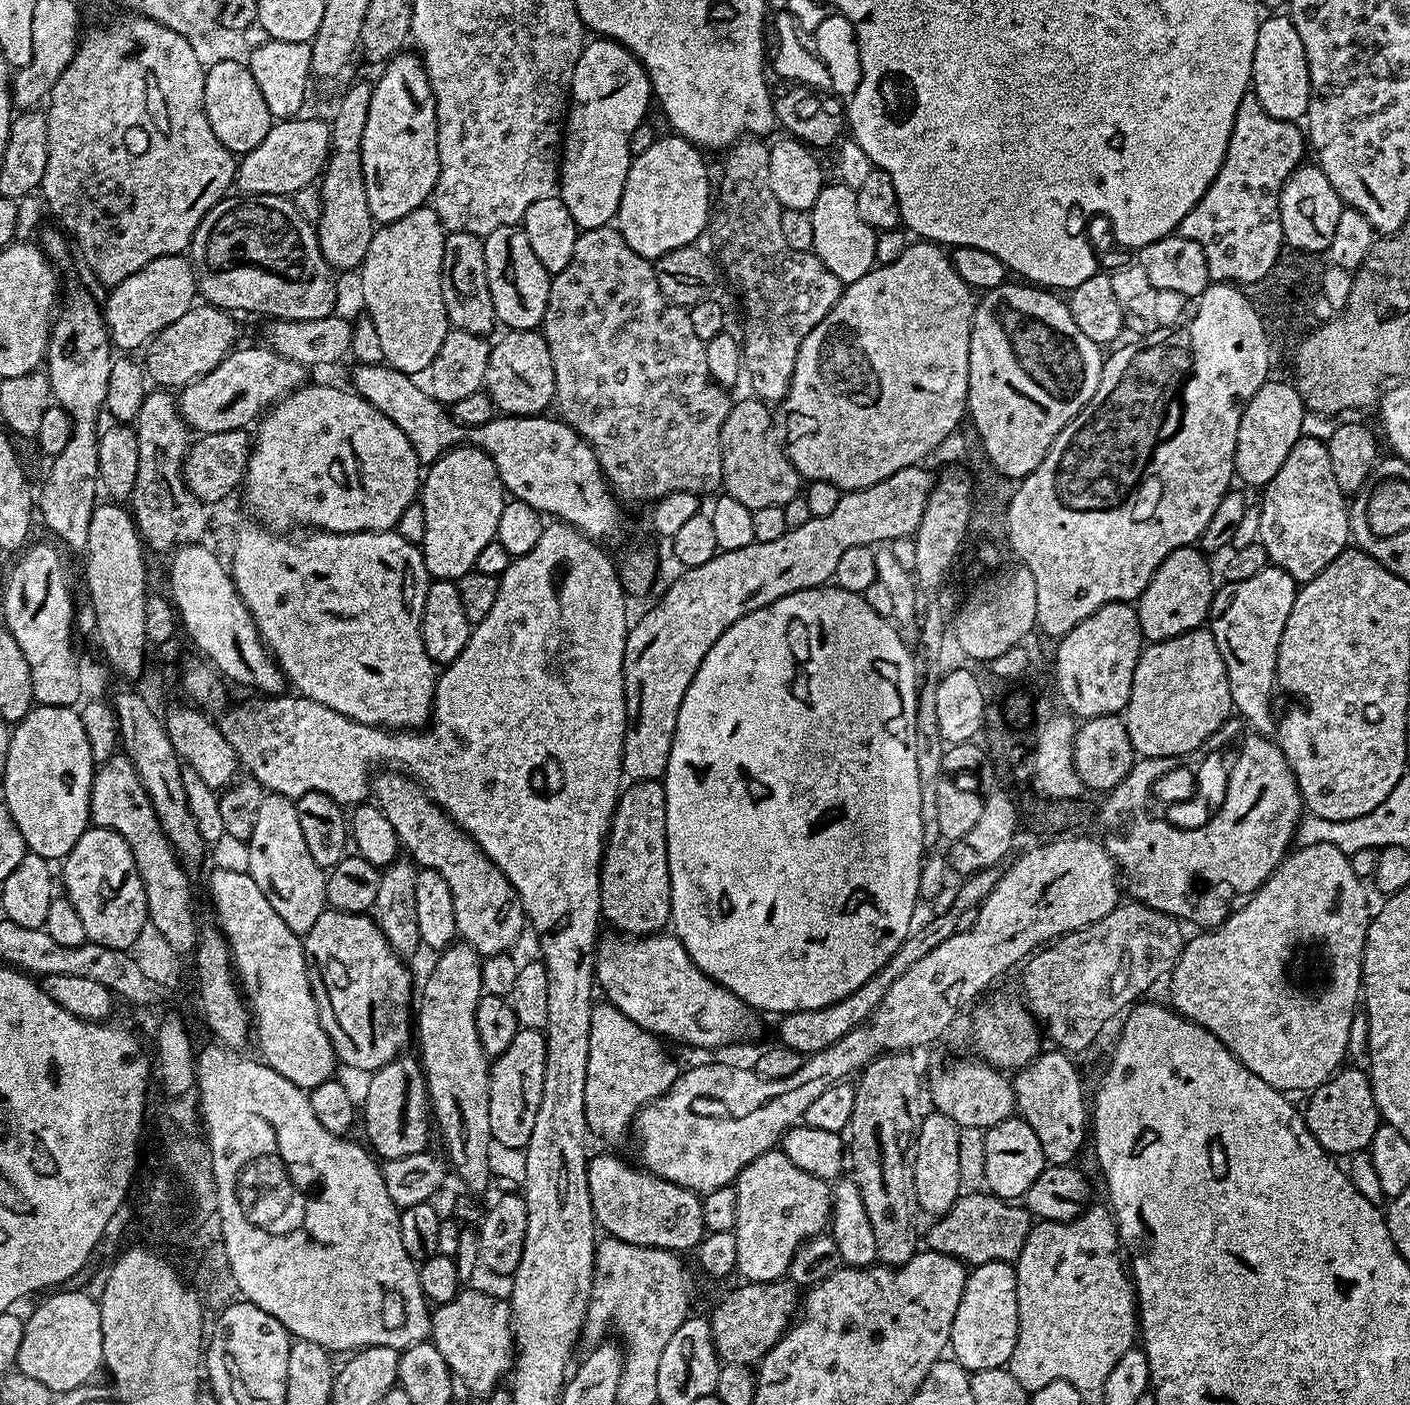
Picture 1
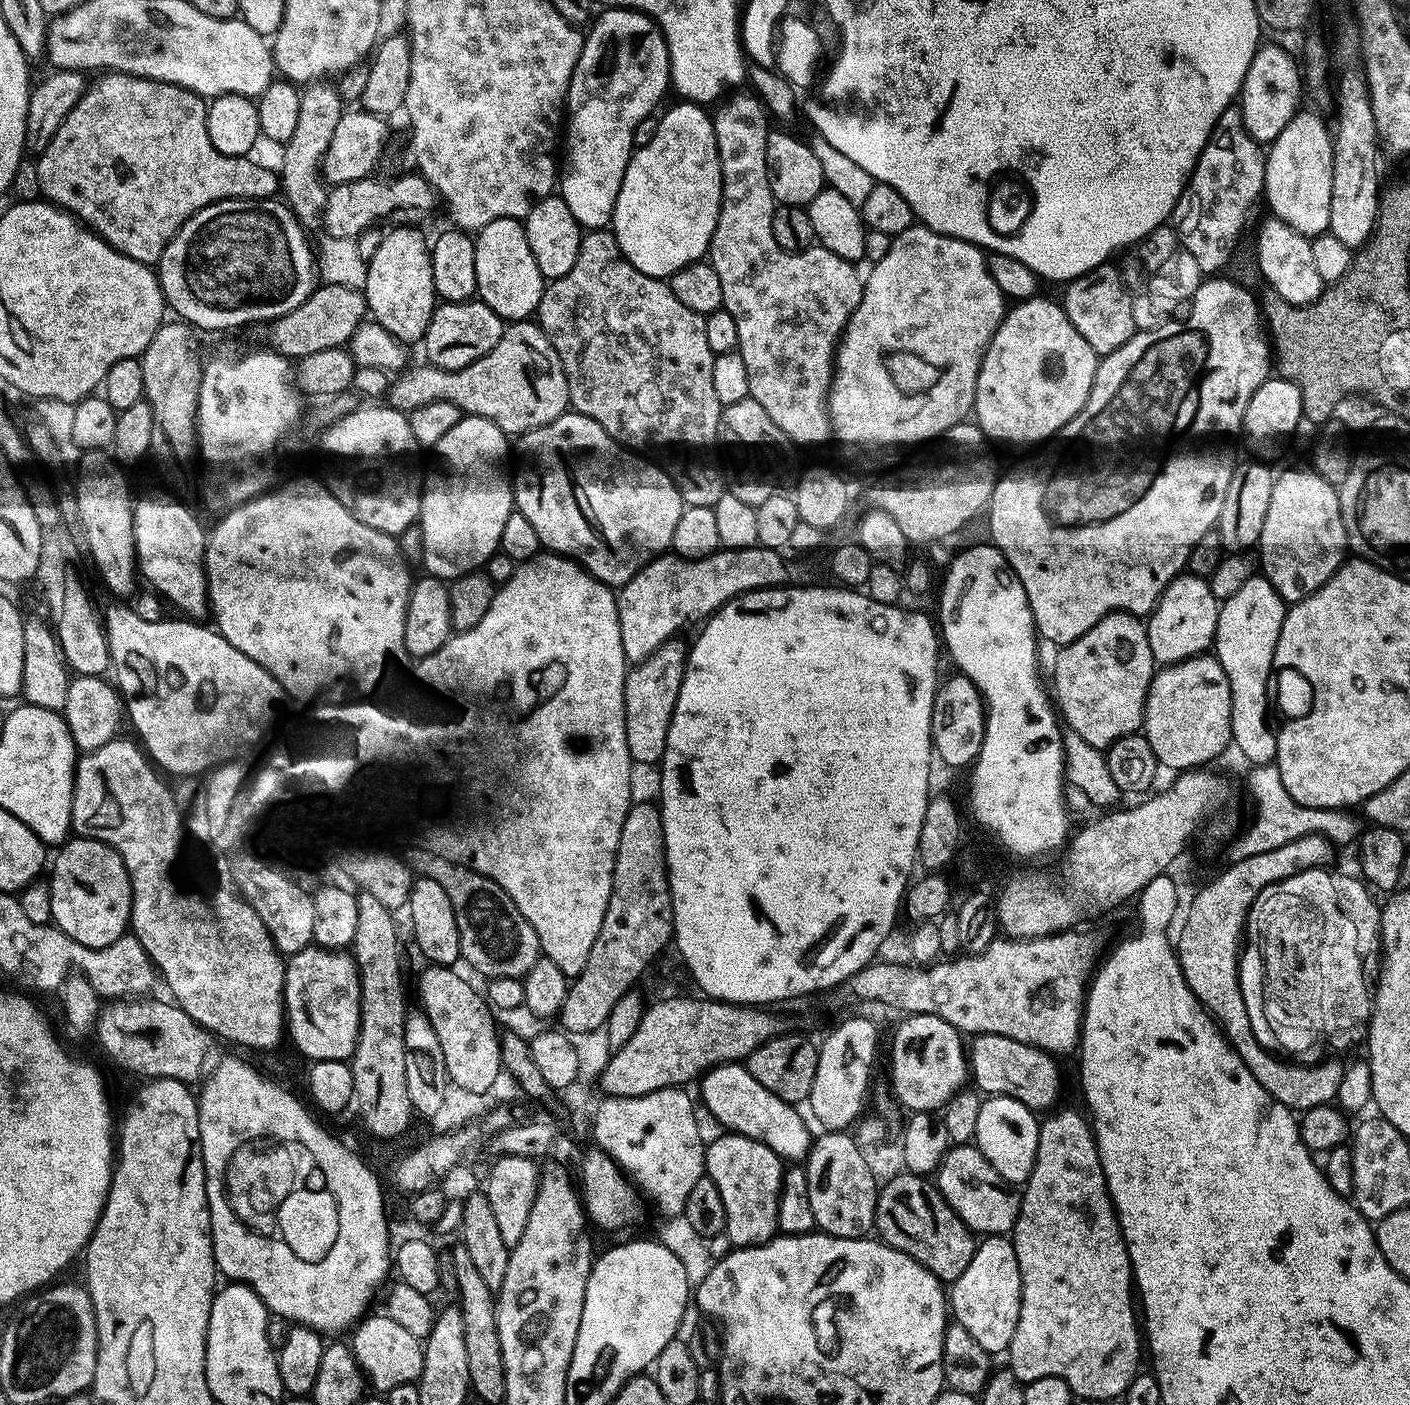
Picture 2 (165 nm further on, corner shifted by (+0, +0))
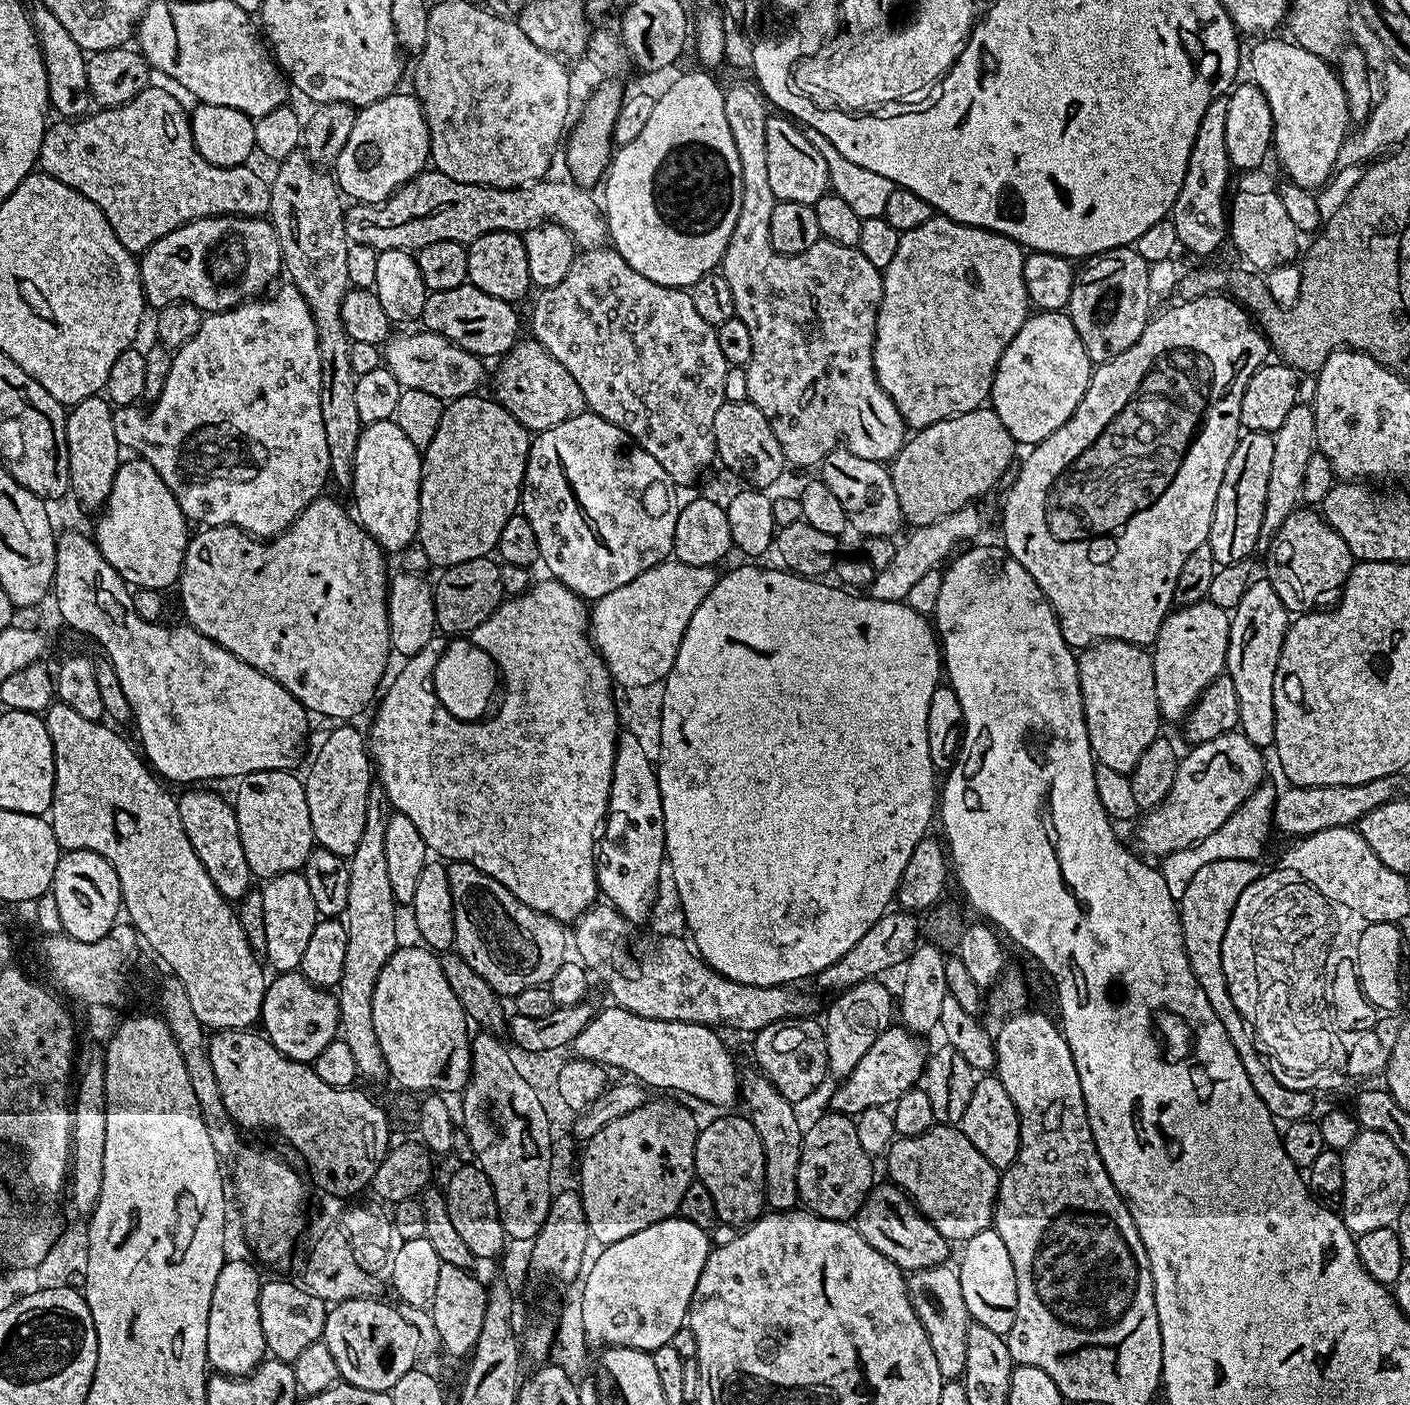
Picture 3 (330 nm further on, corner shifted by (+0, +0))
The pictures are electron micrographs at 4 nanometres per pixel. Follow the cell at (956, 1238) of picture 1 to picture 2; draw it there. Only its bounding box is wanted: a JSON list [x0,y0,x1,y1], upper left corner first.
[874,1170,977,1282]

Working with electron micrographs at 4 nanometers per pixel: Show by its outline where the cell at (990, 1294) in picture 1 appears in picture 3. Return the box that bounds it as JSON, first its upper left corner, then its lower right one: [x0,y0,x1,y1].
[958,1226,1018,1337]

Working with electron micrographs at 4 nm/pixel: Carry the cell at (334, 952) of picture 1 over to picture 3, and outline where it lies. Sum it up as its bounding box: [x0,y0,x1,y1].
[259,970,340,1064]

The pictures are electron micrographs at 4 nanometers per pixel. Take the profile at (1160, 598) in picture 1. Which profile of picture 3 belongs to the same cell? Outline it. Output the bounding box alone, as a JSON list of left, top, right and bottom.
[1150,599,1229,721]

